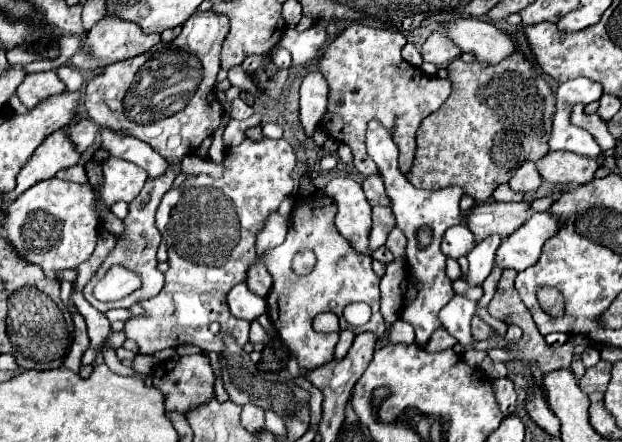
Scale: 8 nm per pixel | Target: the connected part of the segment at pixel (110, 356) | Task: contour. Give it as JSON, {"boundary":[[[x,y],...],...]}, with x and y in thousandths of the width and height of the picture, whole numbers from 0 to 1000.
{"boundary":[[[166,781],[161,787],[167,808],[169,824],[185,844],[198,851],[219,851],[233,860],[235,848],[217,842],[211,830],[199,828],[188,810],[186,796],[182,787]]]}

